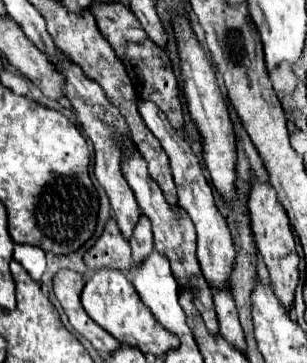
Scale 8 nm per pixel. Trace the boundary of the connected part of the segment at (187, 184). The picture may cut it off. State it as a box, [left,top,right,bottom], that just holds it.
[140,102,236,290]

